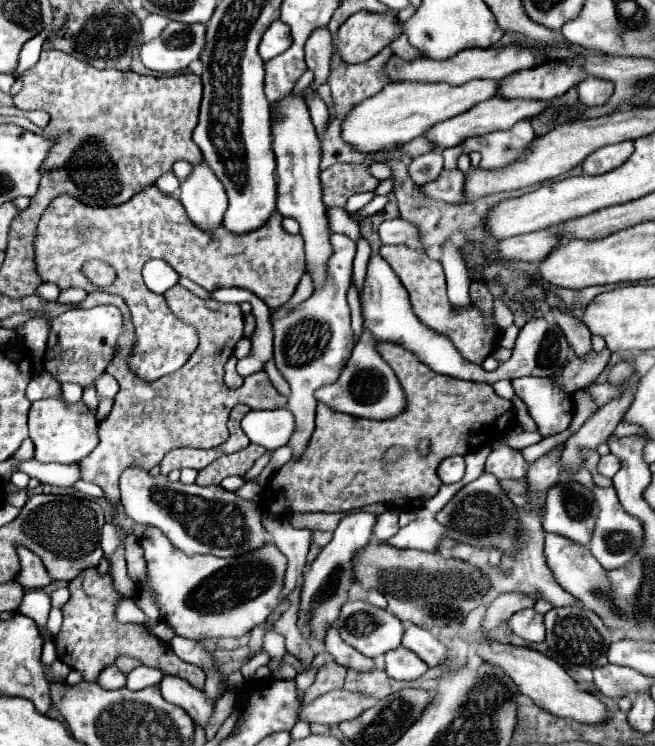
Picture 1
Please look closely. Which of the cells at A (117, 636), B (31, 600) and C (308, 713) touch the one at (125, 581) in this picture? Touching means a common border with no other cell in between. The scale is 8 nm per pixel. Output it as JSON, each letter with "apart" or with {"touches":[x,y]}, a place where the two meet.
{"A":{"touches":[114,588]},"B":"apart","C":"apart"}

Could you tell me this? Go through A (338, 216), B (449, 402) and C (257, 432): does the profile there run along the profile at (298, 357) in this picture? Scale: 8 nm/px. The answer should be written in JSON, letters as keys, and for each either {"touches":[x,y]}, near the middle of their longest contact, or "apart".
{"A":{"touches":[345,235]},"B":{"touches":[311,432]},"C":{"touches":[294,423]}}

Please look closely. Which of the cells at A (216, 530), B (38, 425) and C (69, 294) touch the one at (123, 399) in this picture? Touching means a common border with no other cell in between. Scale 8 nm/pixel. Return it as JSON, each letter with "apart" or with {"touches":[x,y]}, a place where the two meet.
{"A":{"touches":[122,473]},"B":{"touches":[96,445]},"C":{"touches":[82,300]}}

